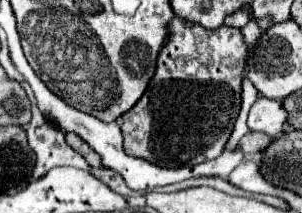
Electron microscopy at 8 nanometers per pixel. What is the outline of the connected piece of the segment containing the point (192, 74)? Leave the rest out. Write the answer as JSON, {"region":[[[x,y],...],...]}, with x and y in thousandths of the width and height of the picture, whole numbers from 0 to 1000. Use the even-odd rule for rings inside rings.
{"region":[[[579,75],[553,131],[560,174],[520,263],[520,329],[467,469],[414,545],[401,545],[401,620],[414,648],[414,714],[427,732],[454,732],[546,789],[599,789],[705,751],[745,704],[798,507],[818,207],[798,141],[765,122],[679,141],[672,122]]]}

